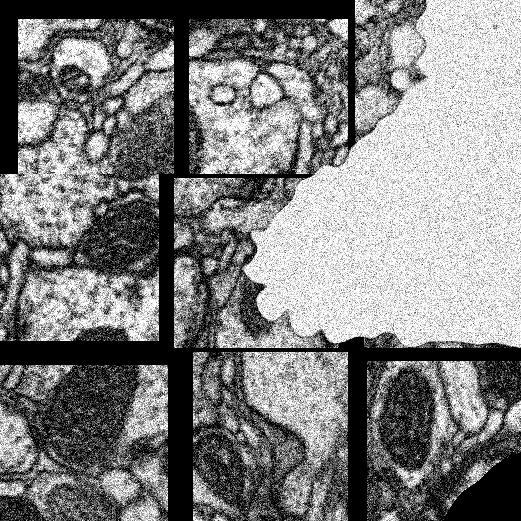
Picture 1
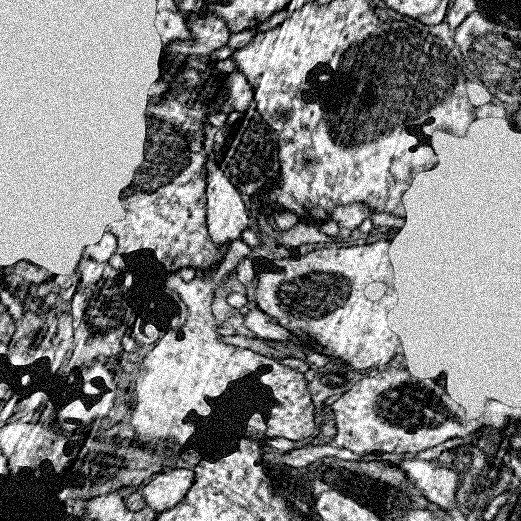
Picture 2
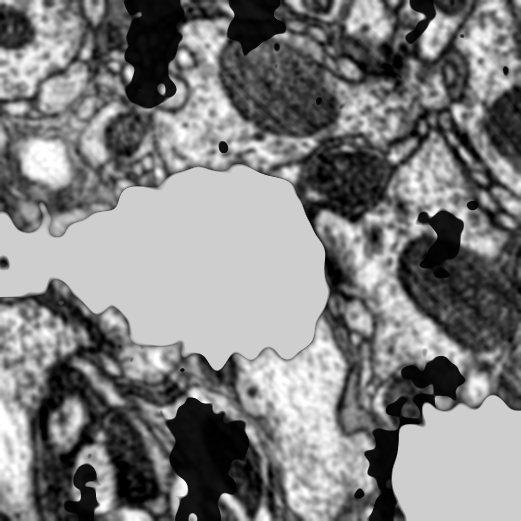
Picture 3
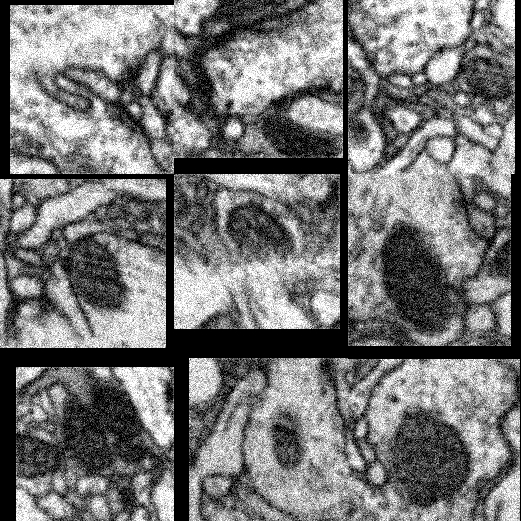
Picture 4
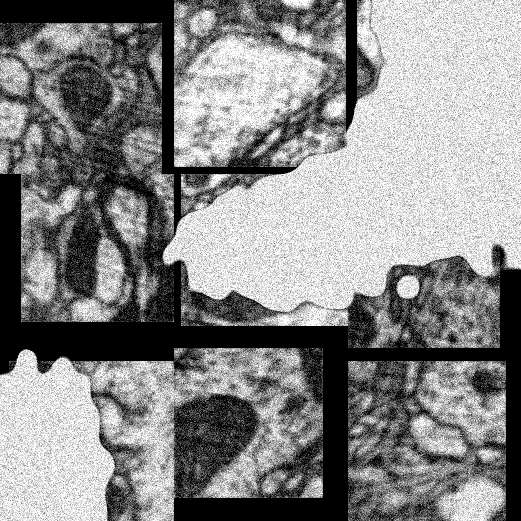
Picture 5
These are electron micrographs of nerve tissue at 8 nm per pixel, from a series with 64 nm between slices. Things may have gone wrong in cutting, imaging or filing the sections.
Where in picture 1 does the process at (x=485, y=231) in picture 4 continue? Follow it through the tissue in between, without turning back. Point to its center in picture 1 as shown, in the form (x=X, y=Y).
(x=212, y=380)

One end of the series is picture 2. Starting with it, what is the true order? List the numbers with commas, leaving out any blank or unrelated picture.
2, 3, 5, 1, 4

